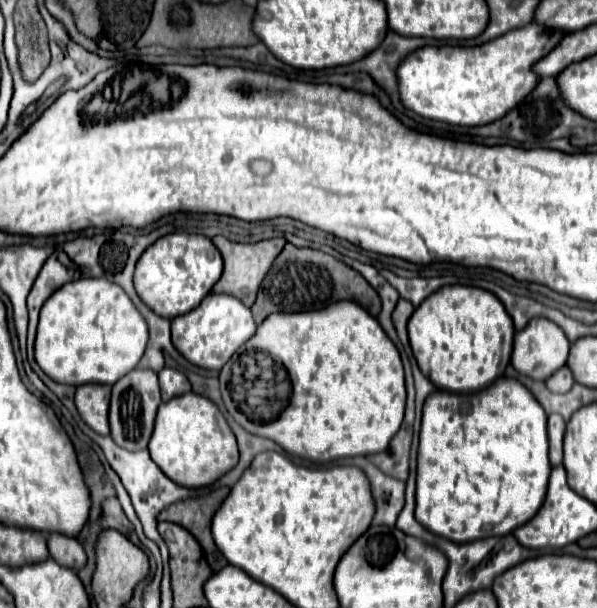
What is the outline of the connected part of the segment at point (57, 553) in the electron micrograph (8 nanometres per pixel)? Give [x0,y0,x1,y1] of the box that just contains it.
[47,534,87,570]

